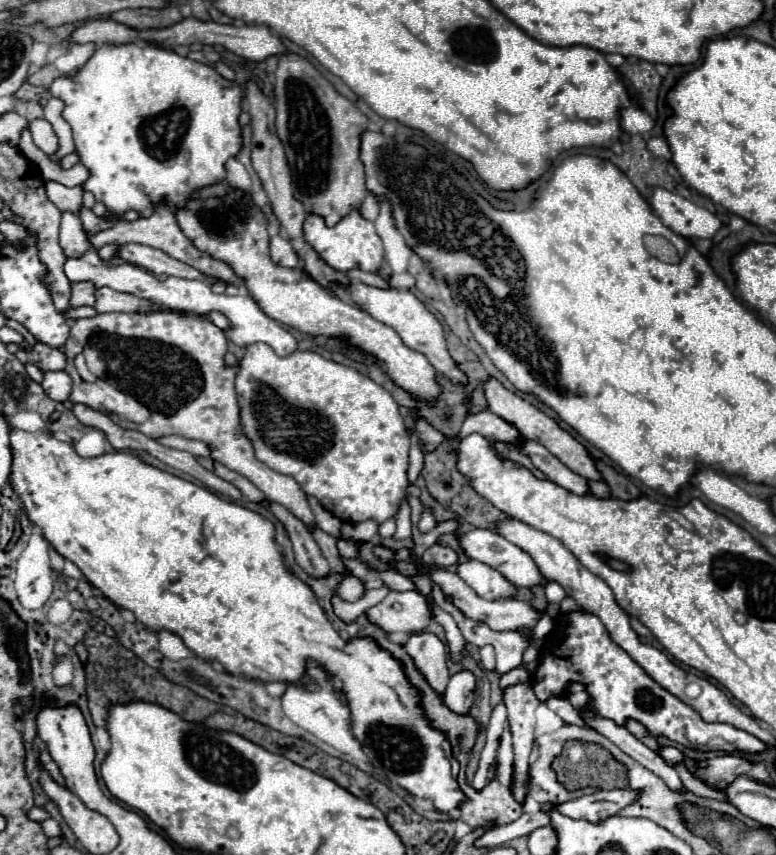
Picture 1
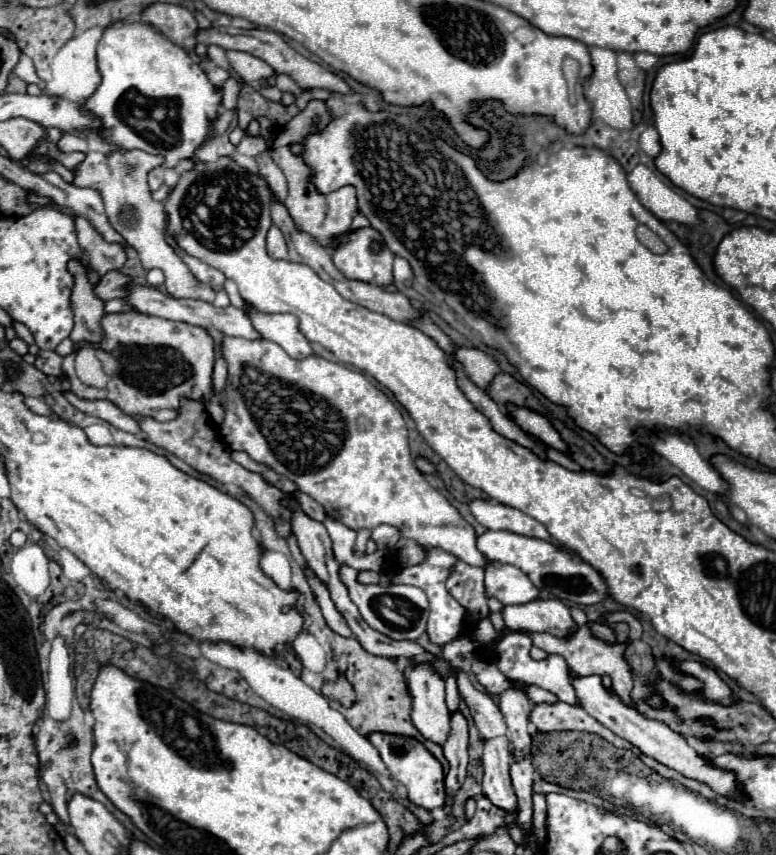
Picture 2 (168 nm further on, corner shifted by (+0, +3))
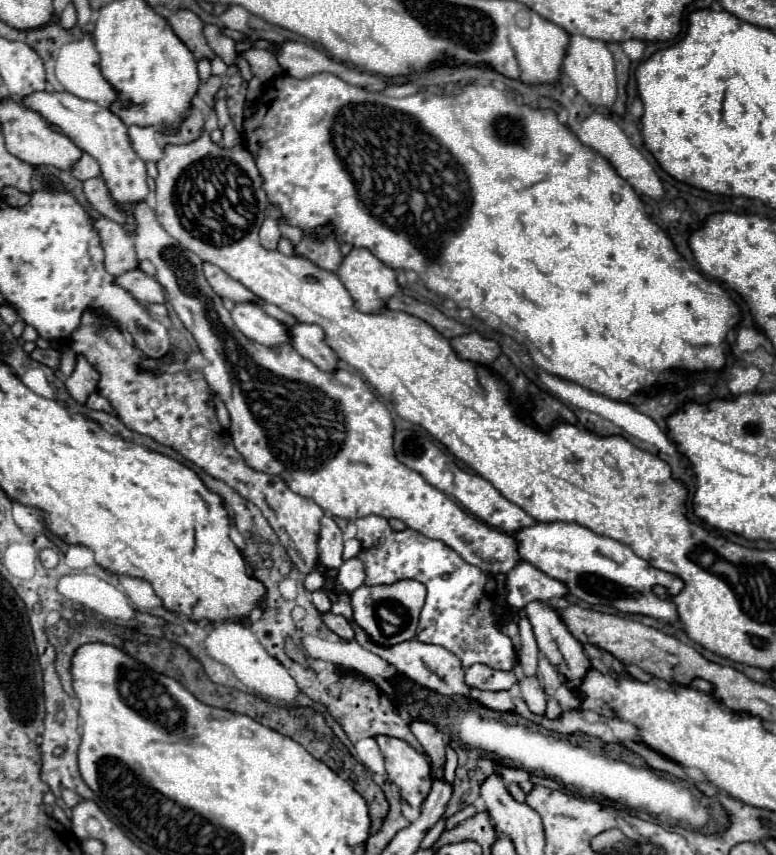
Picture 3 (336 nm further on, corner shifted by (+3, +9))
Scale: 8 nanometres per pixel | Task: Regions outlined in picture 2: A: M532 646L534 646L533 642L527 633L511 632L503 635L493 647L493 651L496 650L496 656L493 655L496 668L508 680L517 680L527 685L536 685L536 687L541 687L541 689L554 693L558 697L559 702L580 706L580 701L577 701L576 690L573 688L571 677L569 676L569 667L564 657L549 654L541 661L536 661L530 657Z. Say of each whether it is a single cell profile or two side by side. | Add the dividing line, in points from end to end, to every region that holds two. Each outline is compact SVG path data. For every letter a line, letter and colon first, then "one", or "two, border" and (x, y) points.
A: one

